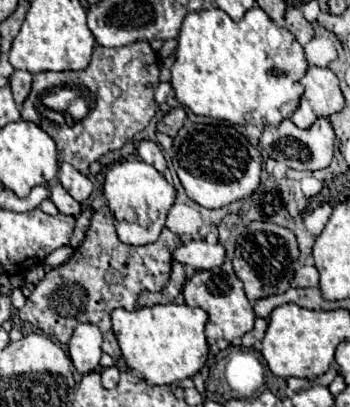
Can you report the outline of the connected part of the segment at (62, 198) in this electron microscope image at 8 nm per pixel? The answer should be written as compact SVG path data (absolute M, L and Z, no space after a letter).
M58 183L58 185L54 185L50 193L52 193L52 195L50 195L50 199L52 199L52 203L58 207L58 211L60 211L60 213L64 213L64 215L72 215L72 217L78 217L78 215L82 213L80 203L78 203L78 201L74 201L74 199L72 199L64 189L62 189L62 185L60 185L60 183Z

